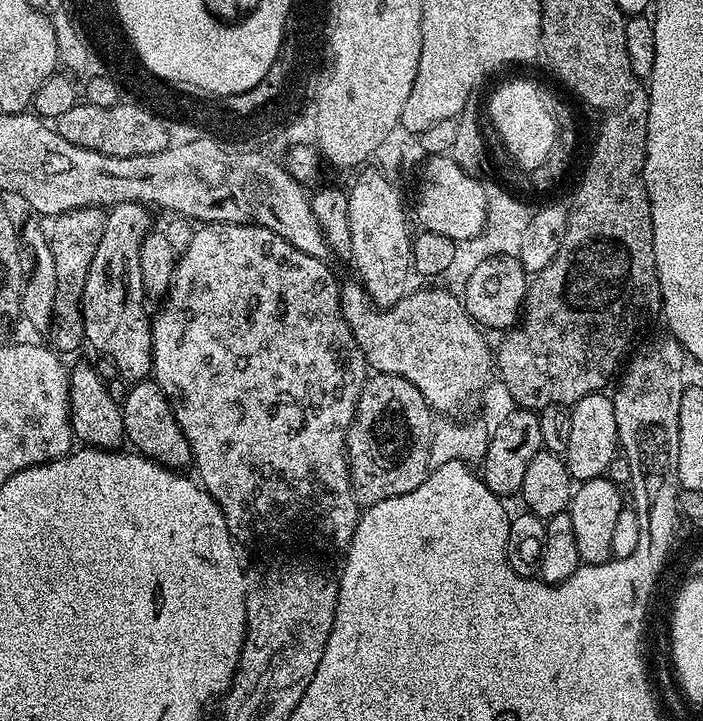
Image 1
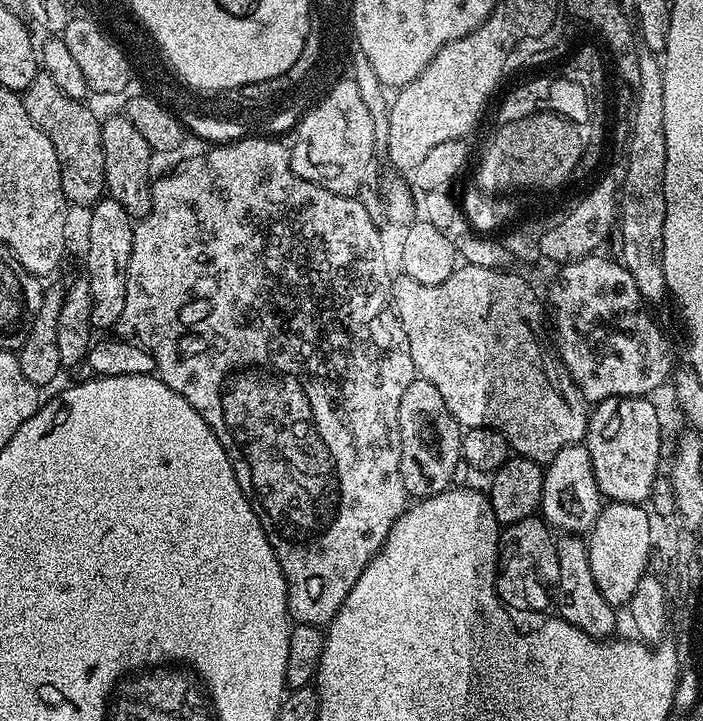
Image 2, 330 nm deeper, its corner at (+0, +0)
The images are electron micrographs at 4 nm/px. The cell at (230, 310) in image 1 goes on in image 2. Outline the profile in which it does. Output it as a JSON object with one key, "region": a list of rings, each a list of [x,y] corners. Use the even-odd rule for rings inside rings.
{"region":[[[245,138],[231,142],[221,142],[212,146],[209,152],[204,152],[201,156],[192,156],[185,164],[176,164],[174,170],[161,175],[152,185],[152,205],[150,214],[146,214],[133,227],[132,249],[130,250],[130,266],[126,270],[126,307],[122,310],[122,318],[118,318],[114,329],[115,335],[121,340],[129,340],[131,344],[141,344],[154,358],[156,372],[160,381],[170,390],[174,390],[214,430],[218,442],[226,450],[230,462],[234,466],[234,474],[238,478],[238,486],[252,502],[252,509],[258,514],[258,518],[264,527],[266,538],[276,555],[278,566],[282,566],[282,574],[288,583],[288,615],[296,624],[311,624],[326,626],[334,618],[334,614],[340,612],[342,602],[348,601],[350,590],[355,588],[362,570],[372,563],[376,556],[376,551],[384,544],[388,535],[388,529],[392,523],[409,507],[410,497],[406,486],[402,486],[402,476],[400,474],[400,435],[398,434],[398,406],[402,403],[402,394],[406,394],[406,386],[410,382],[417,380],[414,358],[410,358],[410,338],[406,338],[406,330],[402,330],[402,322],[396,313],[396,307],[392,304],[392,282],[393,273],[388,273],[388,260],[384,257],[384,240],[380,237],[380,224],[367,213],[366,206],[362,204],[356,196],[343,196],[334,194],[314,182],[306,182],[306,178],[298,178],[290,166],[288,157],[289,149],[280,145],[281,141],[276,138]]]}

